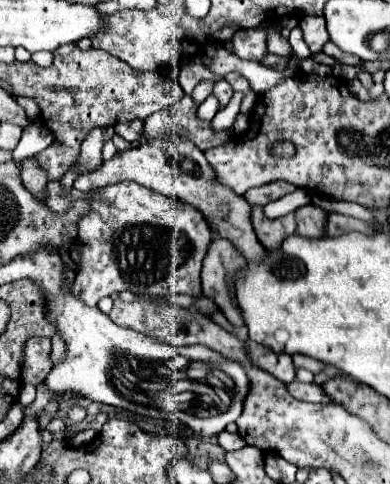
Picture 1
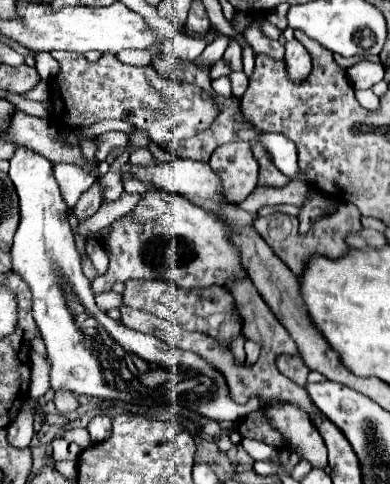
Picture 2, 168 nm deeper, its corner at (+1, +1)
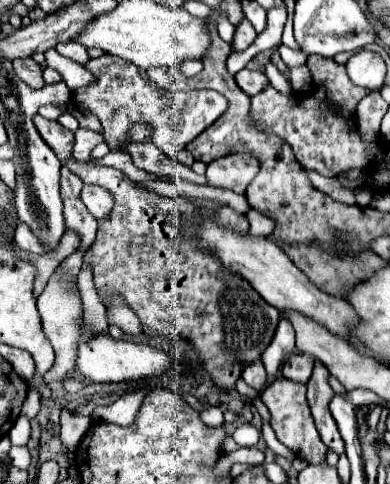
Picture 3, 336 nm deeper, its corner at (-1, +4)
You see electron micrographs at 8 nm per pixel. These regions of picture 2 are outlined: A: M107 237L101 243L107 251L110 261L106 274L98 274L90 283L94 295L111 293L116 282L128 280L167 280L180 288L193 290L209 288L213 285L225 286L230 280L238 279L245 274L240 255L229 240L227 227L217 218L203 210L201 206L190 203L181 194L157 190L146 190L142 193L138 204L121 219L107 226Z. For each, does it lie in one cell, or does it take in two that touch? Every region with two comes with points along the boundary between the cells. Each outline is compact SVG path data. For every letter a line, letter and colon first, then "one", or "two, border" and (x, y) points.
A: one

